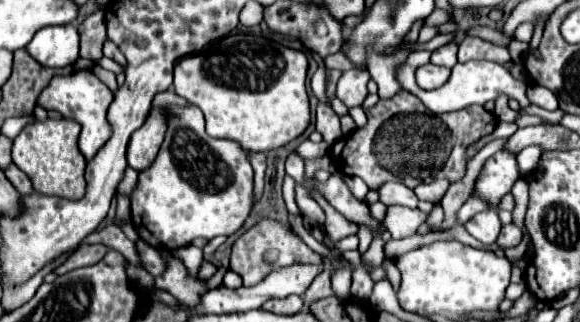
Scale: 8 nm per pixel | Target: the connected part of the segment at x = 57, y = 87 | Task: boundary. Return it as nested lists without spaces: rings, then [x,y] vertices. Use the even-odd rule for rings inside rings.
[[[81,70],[69,76],[55,76],[37,100],[41,108],[57,110],[63,114],[63,118],[71,118],[81,124],[79,148],[85,160],[91,160],[99,152],[99,148],[111,138],[111,124],[107,122],[107,108],[111,102],[113,102],[113,92],[89,70]]]

